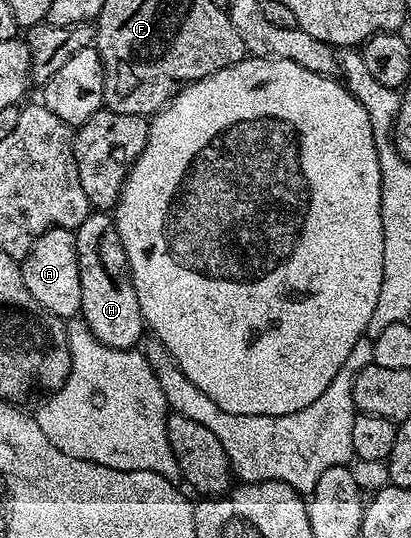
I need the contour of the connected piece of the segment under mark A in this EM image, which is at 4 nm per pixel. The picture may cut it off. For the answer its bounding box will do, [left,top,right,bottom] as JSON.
[20,229,81,319]

